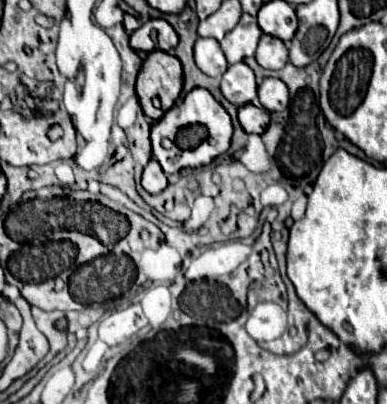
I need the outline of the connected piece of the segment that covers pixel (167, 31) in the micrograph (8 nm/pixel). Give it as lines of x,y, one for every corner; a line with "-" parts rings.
151,18
131,34
131,48
143,52
153,52
153,50
171,52
177,46
177,42
179,38
173,26
163,18

